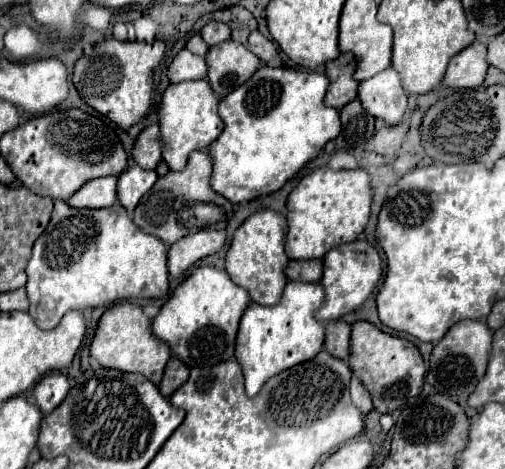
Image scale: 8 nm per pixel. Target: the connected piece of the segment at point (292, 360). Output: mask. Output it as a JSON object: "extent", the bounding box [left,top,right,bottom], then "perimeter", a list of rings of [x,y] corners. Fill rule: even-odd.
{"extent":[235,282,325,396],"perimeter":[[[287,282],[279,304],[261,306],[251,302],[249,308],[245,308],[245,316],[241,318],[241,328],[237,332],[235,360],[241,364],[249,396],[255,396],[277,372],[301,364],[321,350],[325,328],[315,320],[315,312],[323,302],[323,294],[325,292],[319,284]]]}

